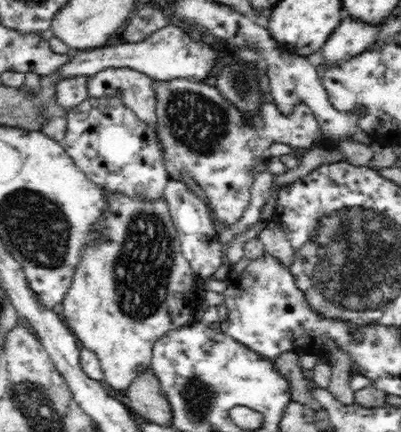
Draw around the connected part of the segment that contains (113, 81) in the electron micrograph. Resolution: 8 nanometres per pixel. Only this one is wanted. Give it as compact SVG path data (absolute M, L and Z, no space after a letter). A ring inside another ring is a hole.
M108 68L86 77L86 88L90 97L117 96L137 114L140 120L157 132L157 141L162 150L163 142L158 137L160 123L157 119L157 98L154 80L144 73L128 68Z

